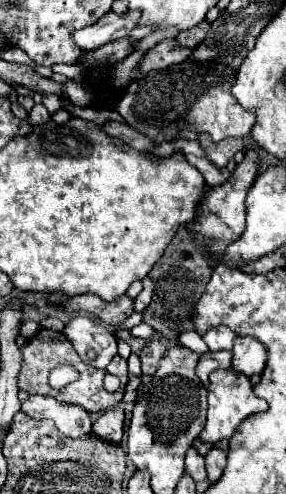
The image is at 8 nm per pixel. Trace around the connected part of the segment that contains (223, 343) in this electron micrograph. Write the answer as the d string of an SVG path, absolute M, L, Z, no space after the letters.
M213 327L203 335L203 341L209 345L211 351L221 351L221 349L233 349L233 339L235 333L227 327Z

